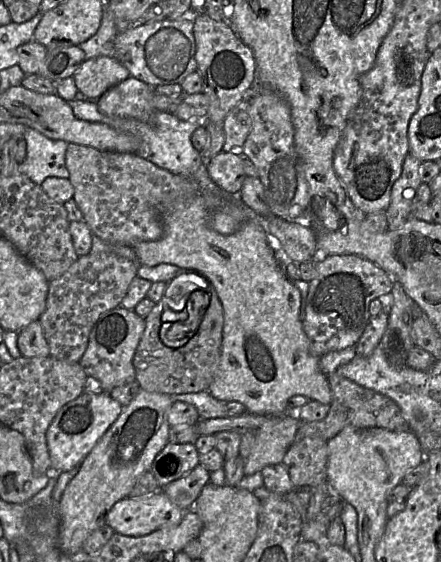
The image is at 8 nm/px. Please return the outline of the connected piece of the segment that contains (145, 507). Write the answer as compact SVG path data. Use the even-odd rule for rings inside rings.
M157 490L145 497L119 500L106 514L105 524L124 536L144 536L179 524L186 511Z

